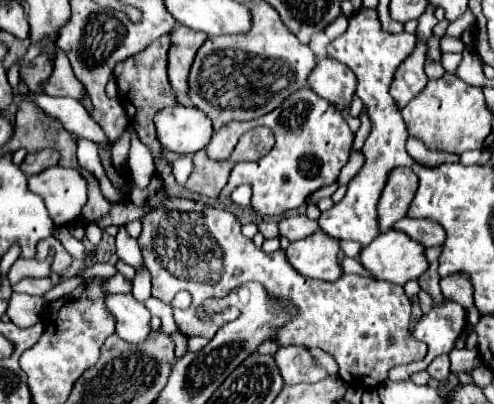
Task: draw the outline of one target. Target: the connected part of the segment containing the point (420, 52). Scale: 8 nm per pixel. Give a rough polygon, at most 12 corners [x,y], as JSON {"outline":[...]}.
{"outline":[[426,44],[402,62],[390,86],[400,108],[428,84]]}

